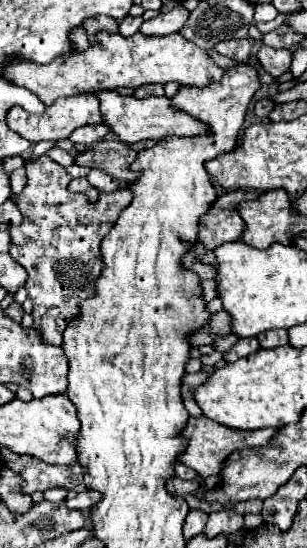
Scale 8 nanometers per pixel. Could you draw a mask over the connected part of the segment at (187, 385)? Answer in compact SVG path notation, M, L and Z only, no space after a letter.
M204 371L186 373L186 375L182 377L182 399L184 399L184 405L186 405L186 409L188 409L188 413L190 413L192 417L200 417L200 415L202 415L200 407L194 403L194 389L196 389L206 377L208 377L208 373L204 373Z

